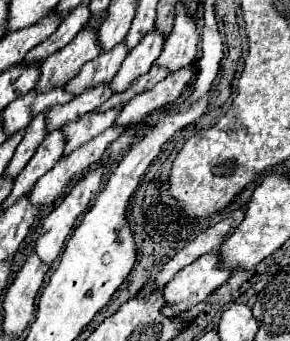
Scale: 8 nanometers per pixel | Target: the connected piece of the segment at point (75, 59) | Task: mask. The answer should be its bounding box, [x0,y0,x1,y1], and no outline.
[33,29,101,93]

